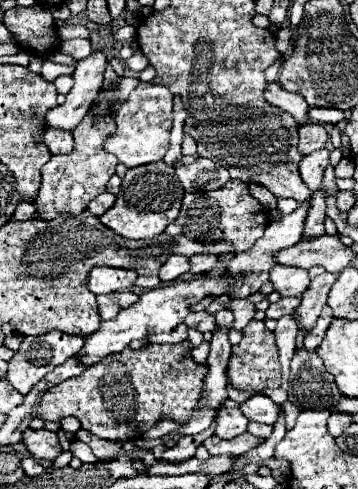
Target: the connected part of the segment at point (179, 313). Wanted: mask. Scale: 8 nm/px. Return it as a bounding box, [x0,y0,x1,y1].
[74,274,228,368]

